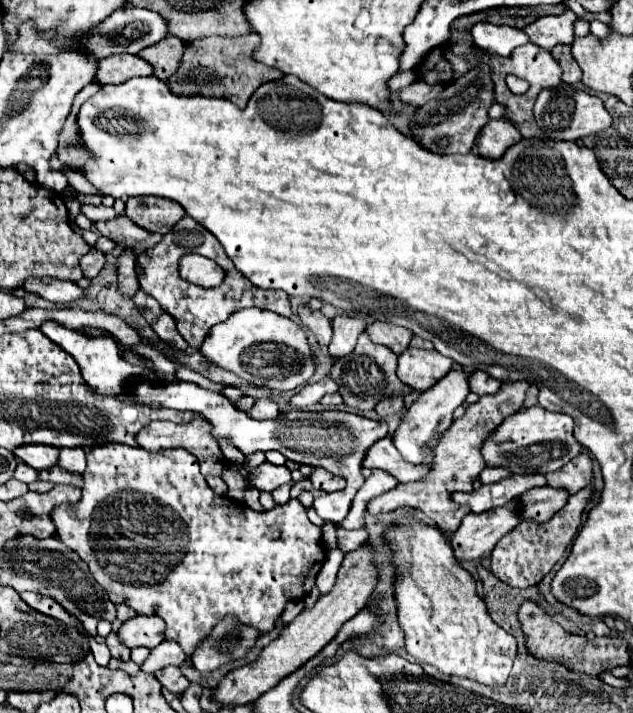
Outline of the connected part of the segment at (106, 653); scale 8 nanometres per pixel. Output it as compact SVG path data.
M88 635L88 641L90 641L90 649L96 662L100 666L108 666L111 659L110 651L105 643L98 643L94 641L94 637Z

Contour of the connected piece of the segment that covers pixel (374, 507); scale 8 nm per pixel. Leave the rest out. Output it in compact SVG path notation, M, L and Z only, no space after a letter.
M506 381L502 383L500 391L494 395L482 395L478 403L468 405L466 413L452 423L448 429L448 435L440 437L440 443L436 447L436 455L430 463L430 473L420 483L402 483L396 489L374 497L368 503L368 513L380 515L394 511L398 507L412 507L422 513L426 513L444 533L454 533L460 527L460 521L464 515L470 513L468 507L462 507L452 501L452 493L456 491L472 491L472 479L478 477L478 473L486 467L486 461L480 453L484 441L488 435L496 431L496 427L510 415L518 413L524 405L526 389L530 387L528 381Z

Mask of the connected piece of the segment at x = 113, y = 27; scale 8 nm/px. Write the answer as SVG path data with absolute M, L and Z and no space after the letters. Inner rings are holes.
M124 5L124 7L116 9L108 19L98 23L96 27L92 27L88 31L80 31L74 37L74 47L78 47L80 51L86 51L94 59L104 59L104 57L118 55L118 53L136 55L140 49L144 49L152 43L158 43L166 33L168 31L166 31L164 19L160 19L160 15L156 15L154 11L148 11L148 9Z

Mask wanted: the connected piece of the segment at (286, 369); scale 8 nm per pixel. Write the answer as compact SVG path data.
M254 307L240 309L224 323L212 327L200 351L218 367L272 391L294 391L296 387L306 385L316 369L306 331L288 317Z

